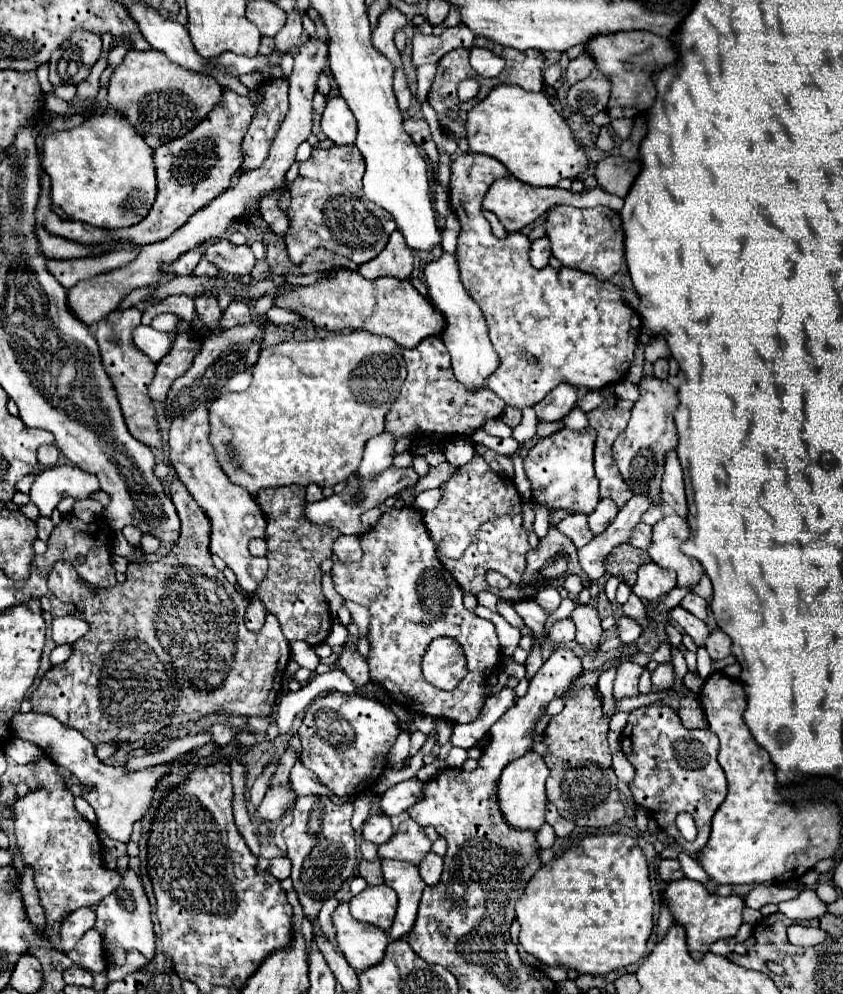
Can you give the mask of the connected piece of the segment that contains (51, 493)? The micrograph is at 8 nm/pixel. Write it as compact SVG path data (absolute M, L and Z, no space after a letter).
M53 466L37 474L29 498L39 508L41 516L51 516L59 500L67 496L85 500L99 490L99 478L95 474L81 472L77 466Z

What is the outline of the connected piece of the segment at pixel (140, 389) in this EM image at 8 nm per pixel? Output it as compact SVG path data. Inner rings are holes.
M137 308L113 310L103 320L97 322L95 338L101 348L101 358L103 358L105 370L111 376L111 380L115 382L115 390L117 390L129 432L143 444L161 448L161 434L159 434L157 422L155 422L155 406L147 394L147 386L151 384L153 374L155 374L155 362L149 356L141 354L133 344L133 330L139 324L141 324L141 312Z

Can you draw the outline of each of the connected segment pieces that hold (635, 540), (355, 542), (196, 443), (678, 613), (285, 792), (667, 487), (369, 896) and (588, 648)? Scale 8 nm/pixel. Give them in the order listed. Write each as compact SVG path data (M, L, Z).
M637 524L637 528L635 528L635 532L631 534L631 544L635 546L635 548L641 548L641 550L649 550L649 546L651 546L651 534L653 534L653 528L649 526L649 524Z
M339 536L333 544L333 552L341 562L359 562L363 556L359 536Z
M207 406L197 408L195 412L175 418L169 430L169 464L175 470L177 478L185 484L189 494L195 498L199 508L207 514L211 524L211 554L217 554L225 560L225 564L235 572L241 588L253 596L245 614L245 626L258 632L265 622L265 608L255 598L255 588L259 580L263 580L267 572L267 558L255 558L249 554L247 544L251 538L261 538L265 534L265 518L257 502L249 496L249 492L241 486L235 486L227 480L223 470L219 468L213 448L207 440L209 424L207 424Z
M677 606L677 608L671 610L671 618L683 628L685 634L689 634L693 638L693 642L697 646L705 646L705 642L707 642L707 638L709 638L711 632L709 632L709 628L707 628L707 624L703 620L695 618L691 612L683 610L681 606Z
M285 784L283 788L271 788L267 792L267 796L263 798L261 806L259 806L259 816L263 822L271 824L271 822L277 822L289 808L291 808L291 802L295 800L295 792L289 788L289 784Z
M675 452L667 454L665 460L665 474L661 482L661 502L669 504L675 514L687 520L687 500L685 500L685 486L683 486L683 470L675 456Z
M387 884L367 886L361 894L353 896L349 904L351 904L351 914L357 920L369 922L389 932L397 910L397 892Z
M579 604L571 616L569 616L575 626L577 626L577 644L591 656L595 658L599 652L599 640L603 636L603 628L601 628L601 618L597 614L595 608Z

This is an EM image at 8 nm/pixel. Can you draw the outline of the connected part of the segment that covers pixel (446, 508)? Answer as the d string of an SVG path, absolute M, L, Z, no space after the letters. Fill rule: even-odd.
M475 454L471 462L457 470L443 486L443 498L433 510L421 512L429 528L429 534L437 546L437 558L451 572L457 584L467 594L479 594L481 590L493 592L497 598L507 602L523 600L523 572L525 572L525 554L531 550L527 542L527 532L523 528L523 504L521 496L511 482L493 472L489 464ZM497 570L509 578L509 588L497 590L485 582L485 572Z

